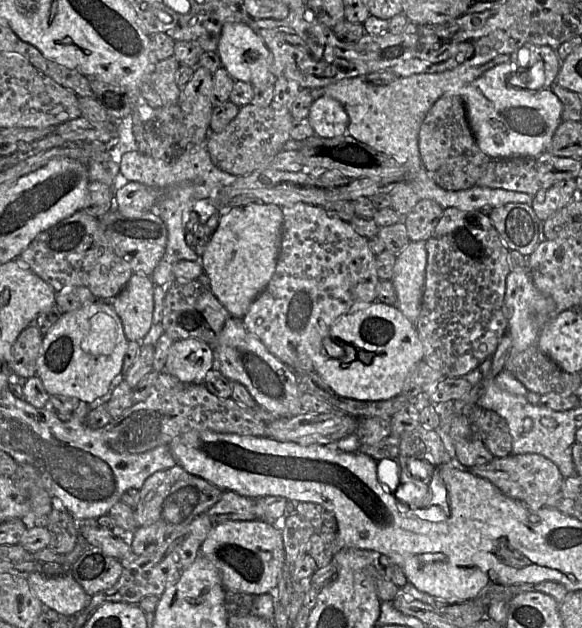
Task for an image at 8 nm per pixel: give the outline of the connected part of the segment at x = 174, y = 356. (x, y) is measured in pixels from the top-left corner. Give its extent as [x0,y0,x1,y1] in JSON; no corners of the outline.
[164,339,213,384]

